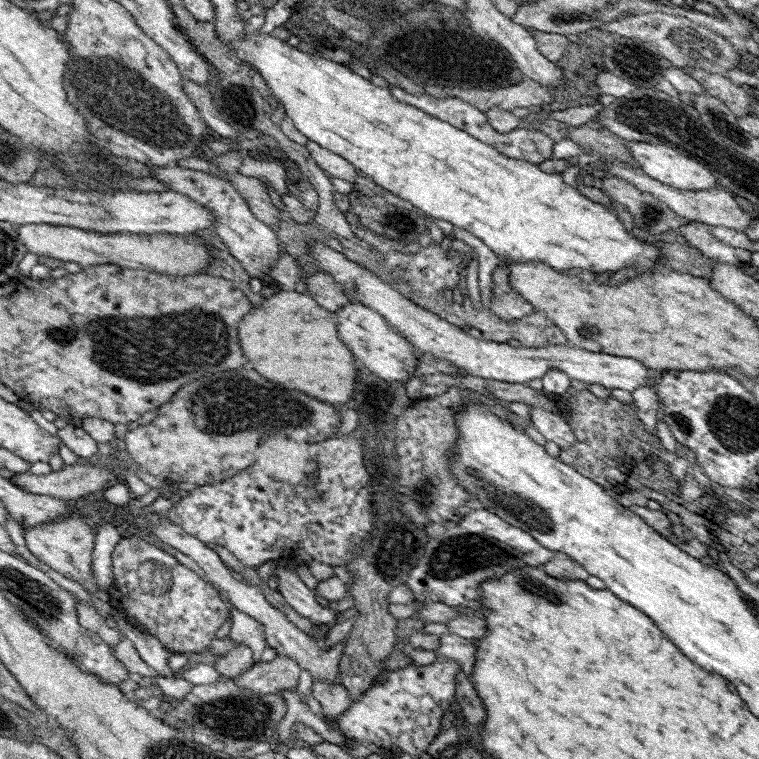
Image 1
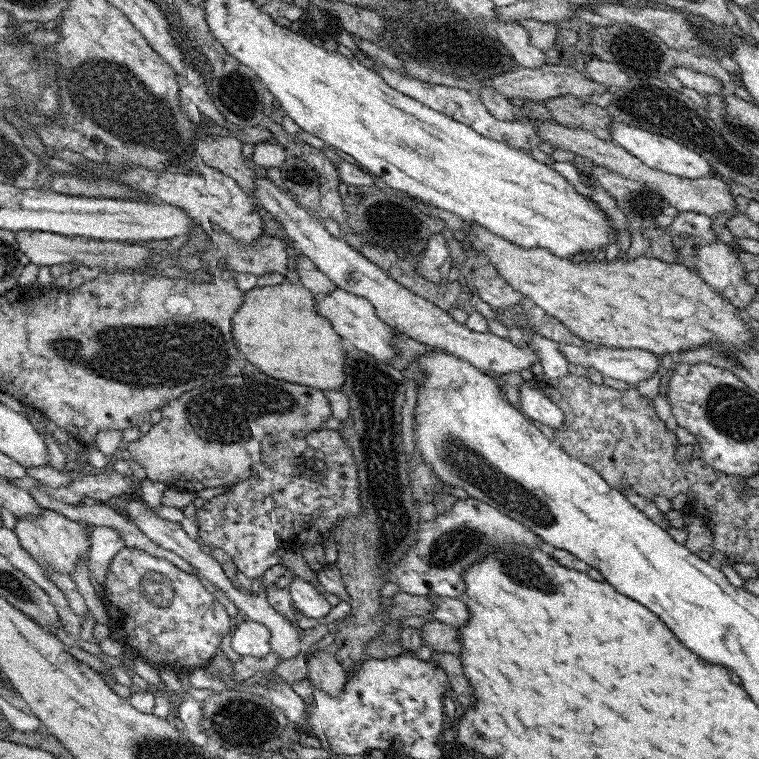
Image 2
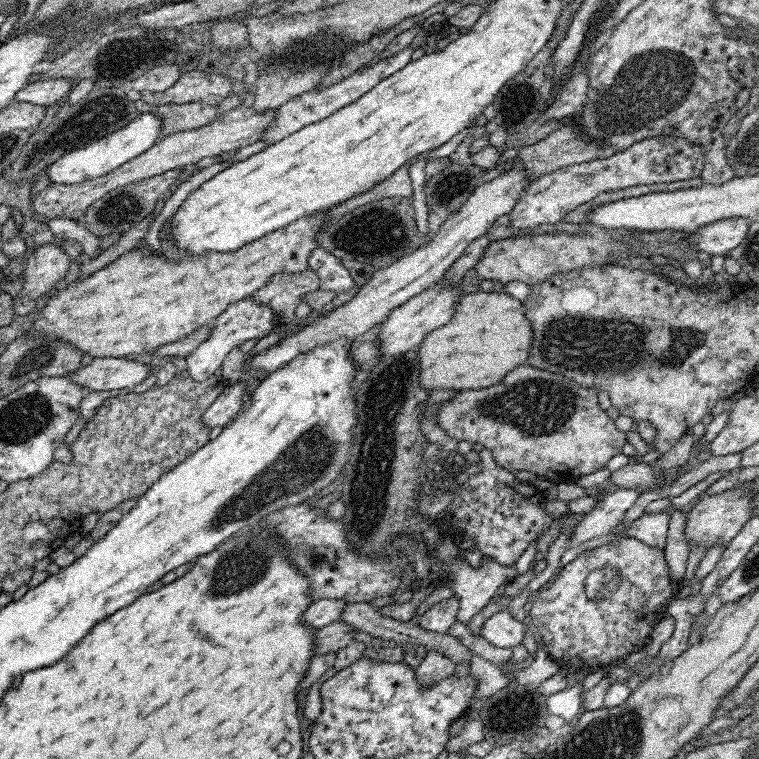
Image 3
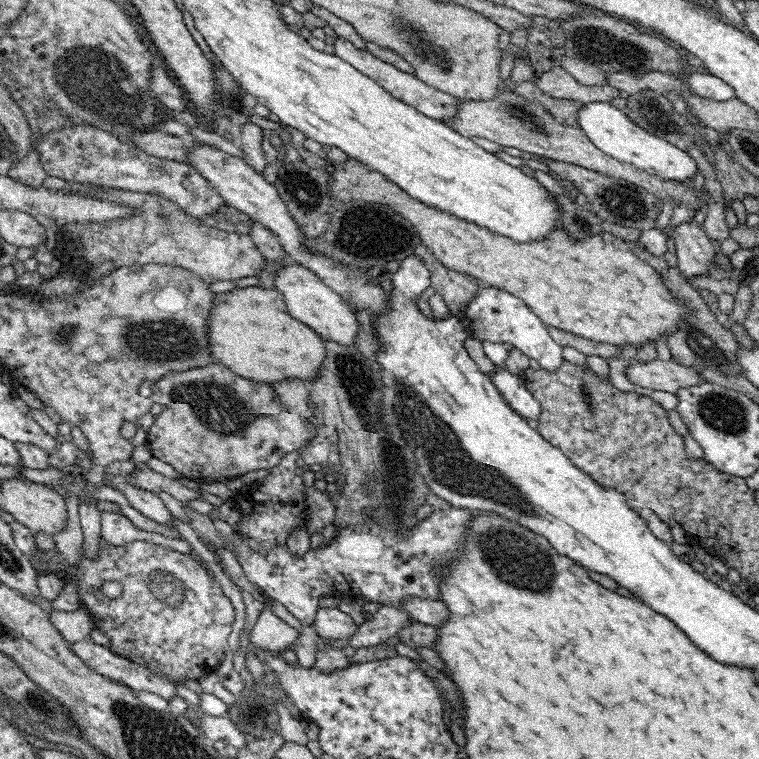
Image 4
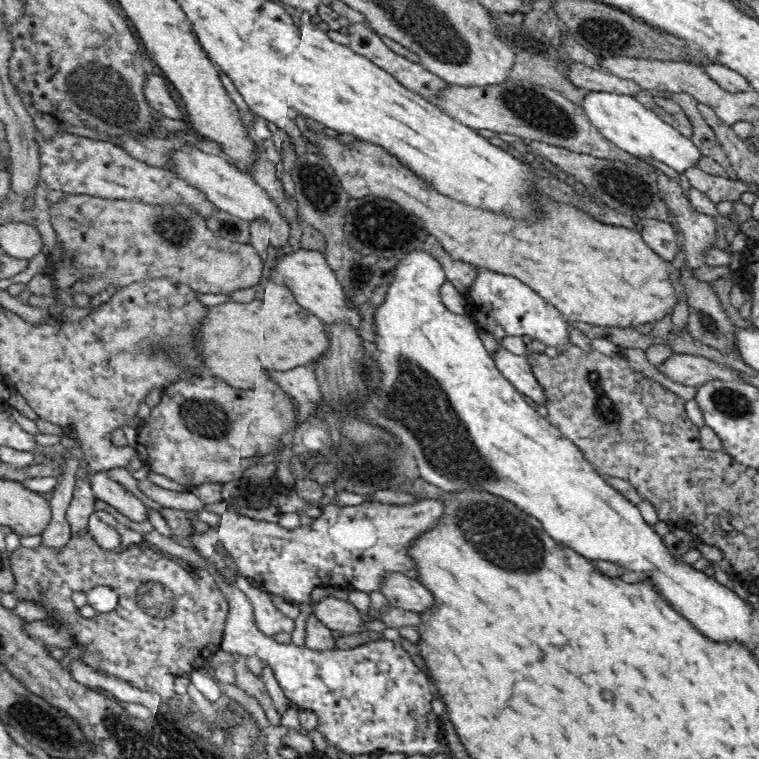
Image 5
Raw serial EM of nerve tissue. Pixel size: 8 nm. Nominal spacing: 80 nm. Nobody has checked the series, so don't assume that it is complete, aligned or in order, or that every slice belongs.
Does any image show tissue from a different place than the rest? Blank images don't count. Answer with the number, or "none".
none

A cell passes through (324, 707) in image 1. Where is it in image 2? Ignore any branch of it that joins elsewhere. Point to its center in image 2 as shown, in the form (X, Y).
(323, 669)

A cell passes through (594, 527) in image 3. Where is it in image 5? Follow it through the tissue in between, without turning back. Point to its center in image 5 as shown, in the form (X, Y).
(127, 504)

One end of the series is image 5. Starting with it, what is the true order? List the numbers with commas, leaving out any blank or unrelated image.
5, 4, 3, 2, 1

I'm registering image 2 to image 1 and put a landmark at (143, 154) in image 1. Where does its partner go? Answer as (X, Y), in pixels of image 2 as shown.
(145, 162)

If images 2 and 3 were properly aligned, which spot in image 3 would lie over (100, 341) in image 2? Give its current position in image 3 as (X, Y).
(660, 333)

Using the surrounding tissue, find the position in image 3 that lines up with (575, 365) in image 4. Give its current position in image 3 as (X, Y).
(174, 368)

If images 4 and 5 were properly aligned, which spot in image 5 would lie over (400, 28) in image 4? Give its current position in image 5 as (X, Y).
(411, 20)

